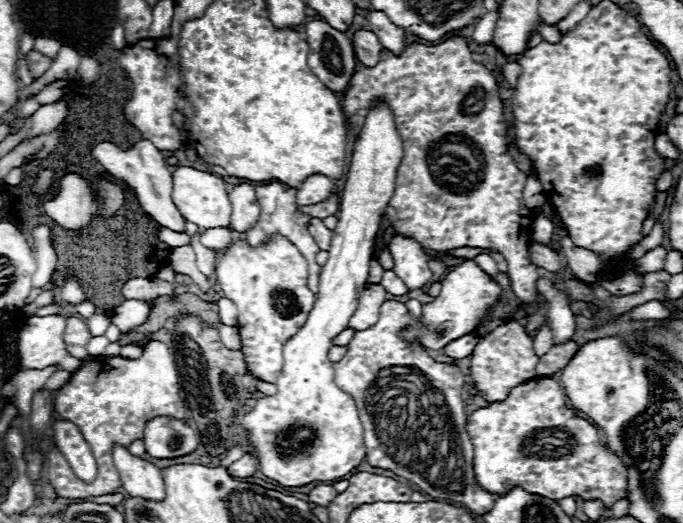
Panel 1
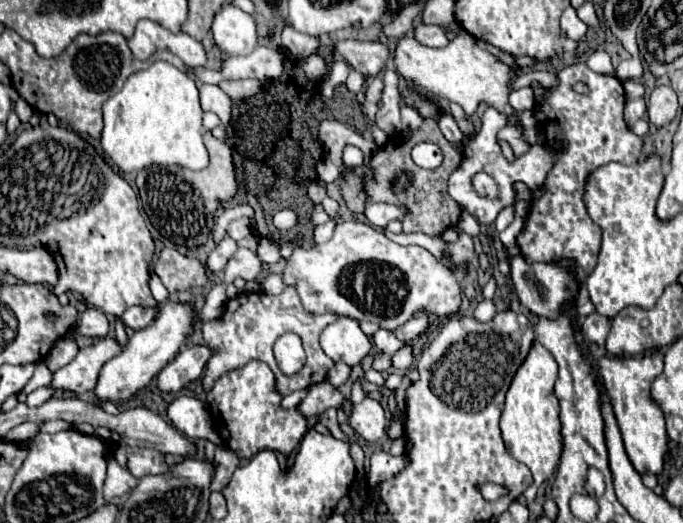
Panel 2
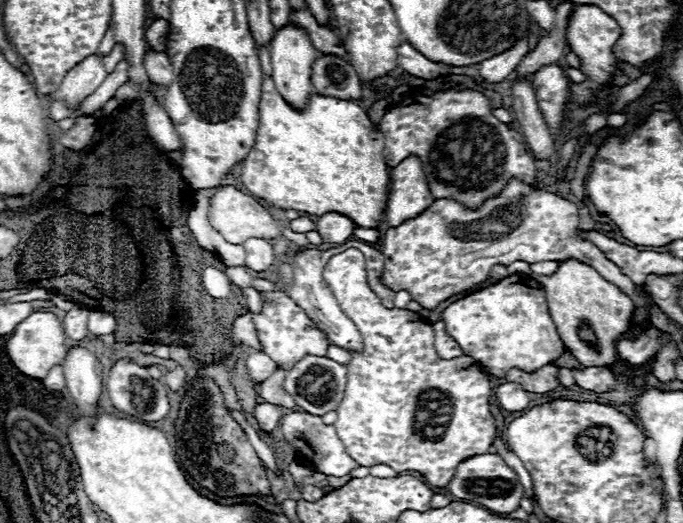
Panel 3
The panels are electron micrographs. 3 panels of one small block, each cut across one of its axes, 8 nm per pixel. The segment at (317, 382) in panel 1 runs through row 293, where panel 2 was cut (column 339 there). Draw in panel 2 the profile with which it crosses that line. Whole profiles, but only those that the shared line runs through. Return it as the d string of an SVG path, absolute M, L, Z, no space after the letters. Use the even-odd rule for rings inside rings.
M340 316L336 322L324 328L320 334L320 346L334 362L344 362L348 366L360 364L360 360L372 348L370 338L360 330L358 322L348 316Z

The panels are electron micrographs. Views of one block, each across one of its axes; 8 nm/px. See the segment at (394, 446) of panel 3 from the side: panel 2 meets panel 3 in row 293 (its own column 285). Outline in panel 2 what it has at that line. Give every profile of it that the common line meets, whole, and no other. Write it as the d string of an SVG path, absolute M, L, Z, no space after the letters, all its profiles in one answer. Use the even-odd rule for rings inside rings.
M288 332L276 340L274 356L284 374L298 372L306 362L302 340L298 340L298 336L294 336L294 332Z

